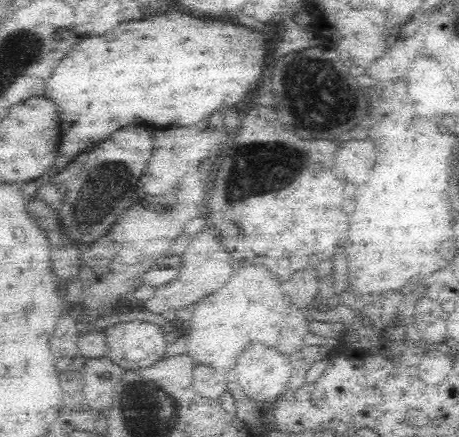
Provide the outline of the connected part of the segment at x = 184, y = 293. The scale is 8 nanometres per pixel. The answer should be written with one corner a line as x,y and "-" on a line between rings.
199,233
199,235
195,235
193,243
186,243
185,247
189,247
189,249
183,251
183,255
181,255
183,259
177,279
155,289
154,296
144,304
144,308
159,314
167,309
179,311
181,307
195,303
201,297
211,295
213,291
221,289
229,281
233,266
229,265
229,255
221,249
221,244
213,239
213,235

